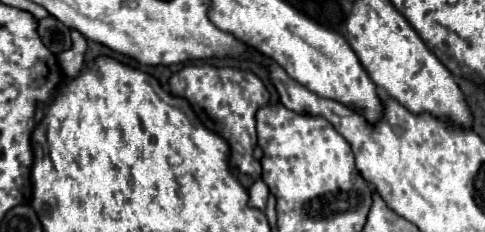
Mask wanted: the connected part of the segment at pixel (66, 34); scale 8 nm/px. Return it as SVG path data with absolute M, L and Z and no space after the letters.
M44 18L38 22L38 34L42 38L42 42L46 44L46 48L54 54L60 54L64 50L72 48L72 40L70 40L70 28L64 26L62 22L54 20L54 18Z

